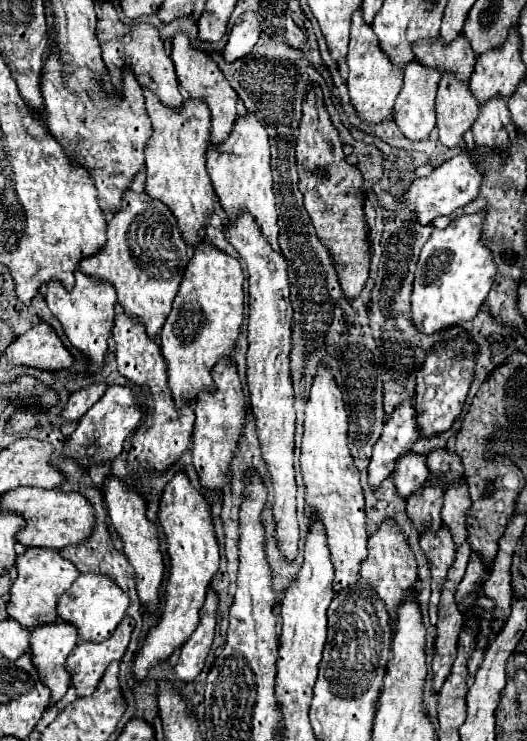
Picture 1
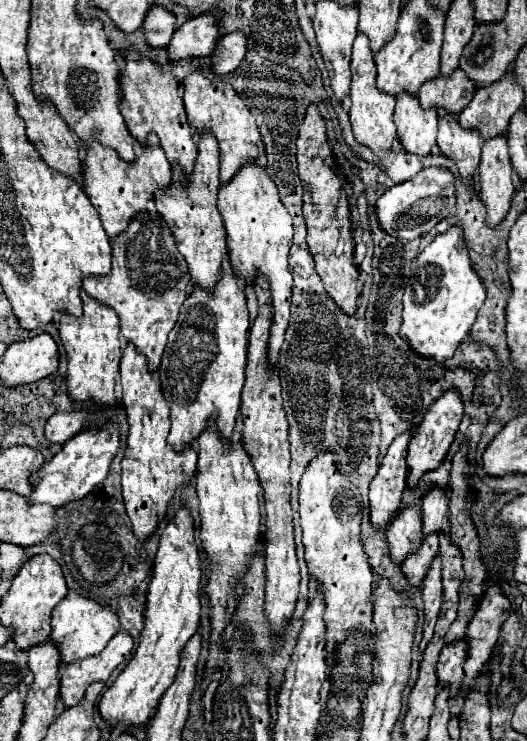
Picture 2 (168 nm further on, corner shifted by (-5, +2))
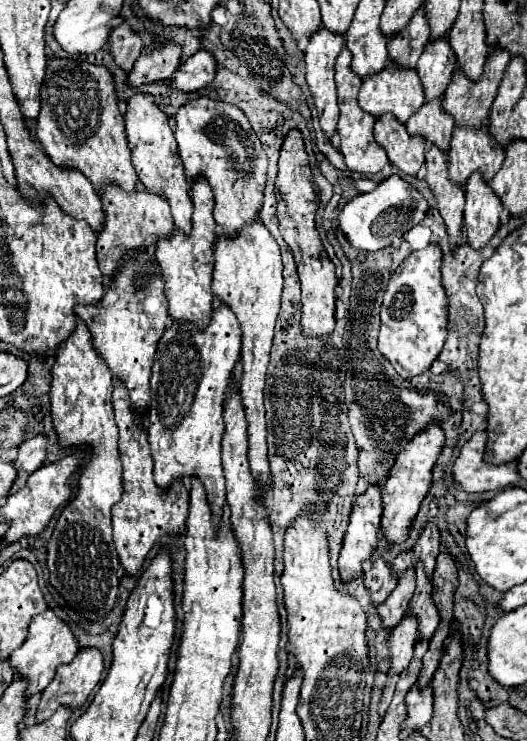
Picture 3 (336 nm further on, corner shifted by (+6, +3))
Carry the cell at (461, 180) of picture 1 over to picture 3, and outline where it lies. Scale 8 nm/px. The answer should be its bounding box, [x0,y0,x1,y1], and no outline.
[337,175,427,251]

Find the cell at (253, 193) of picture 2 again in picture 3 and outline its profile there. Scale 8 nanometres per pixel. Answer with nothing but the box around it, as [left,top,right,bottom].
[213,219,283,483]

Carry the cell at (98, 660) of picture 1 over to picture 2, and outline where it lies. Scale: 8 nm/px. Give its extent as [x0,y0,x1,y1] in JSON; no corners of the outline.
[60,630,132,706]

